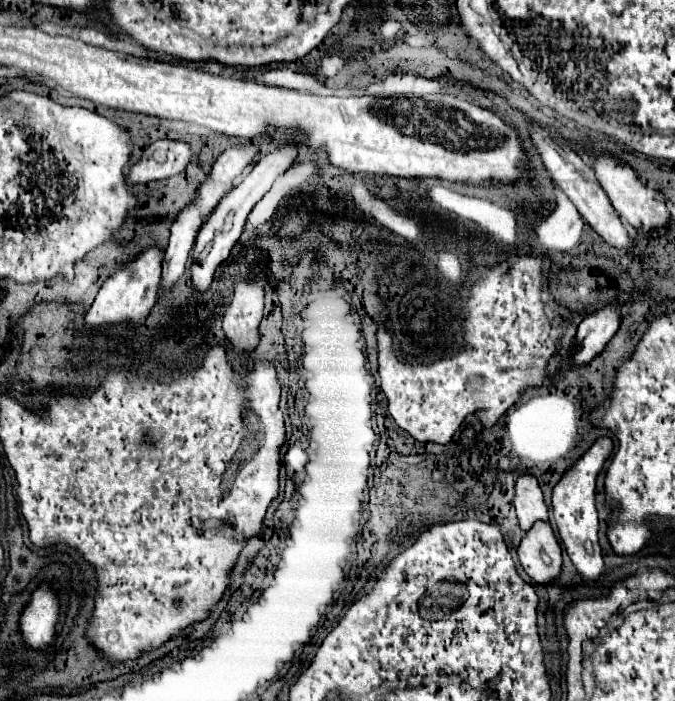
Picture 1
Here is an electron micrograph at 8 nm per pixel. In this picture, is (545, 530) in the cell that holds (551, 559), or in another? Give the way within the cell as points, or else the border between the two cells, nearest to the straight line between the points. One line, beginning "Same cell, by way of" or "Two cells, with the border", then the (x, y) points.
Same cell, by way of (550, 545)

